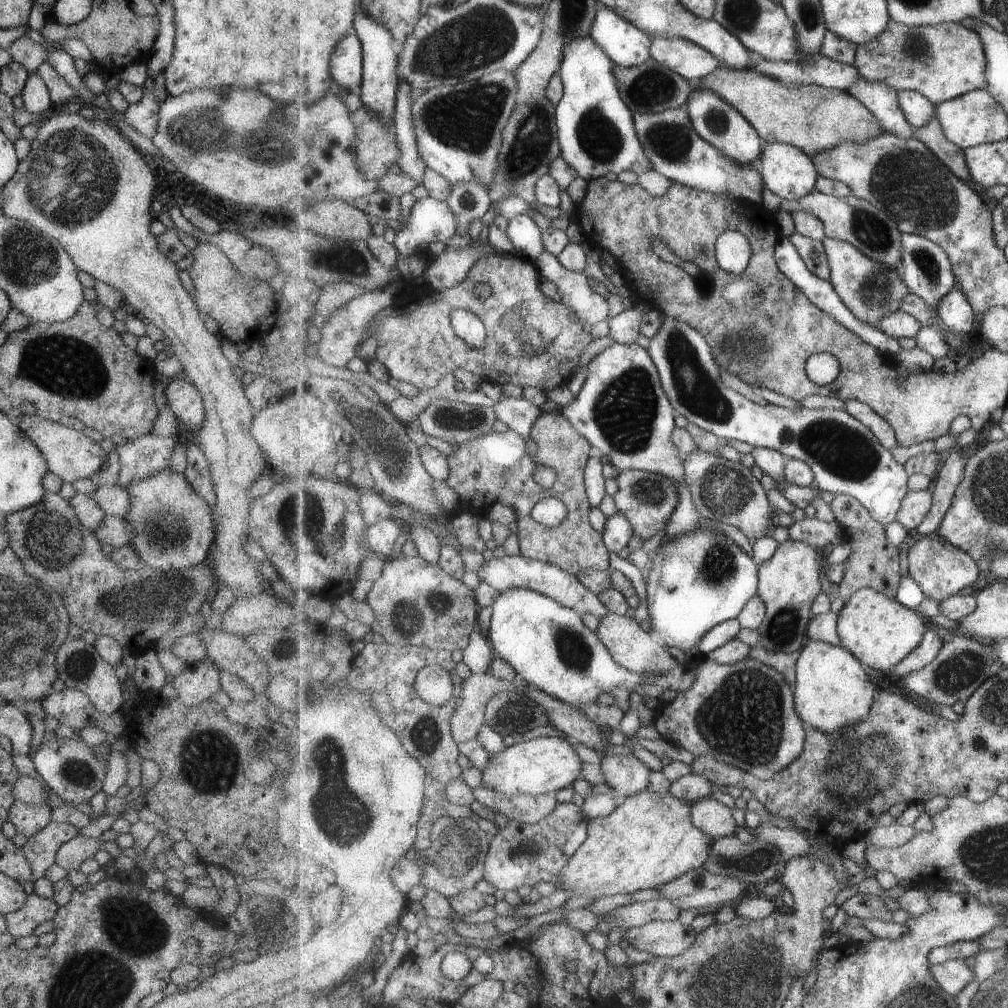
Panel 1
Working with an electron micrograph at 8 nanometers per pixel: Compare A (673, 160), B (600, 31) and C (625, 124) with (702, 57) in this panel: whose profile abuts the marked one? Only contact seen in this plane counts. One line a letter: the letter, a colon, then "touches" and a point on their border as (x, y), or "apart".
A: apart
B: touches (649, 47)
C: apart

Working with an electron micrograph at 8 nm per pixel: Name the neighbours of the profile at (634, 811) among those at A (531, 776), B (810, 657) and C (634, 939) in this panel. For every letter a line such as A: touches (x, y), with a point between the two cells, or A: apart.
A: apart
B: apart
C: apart

